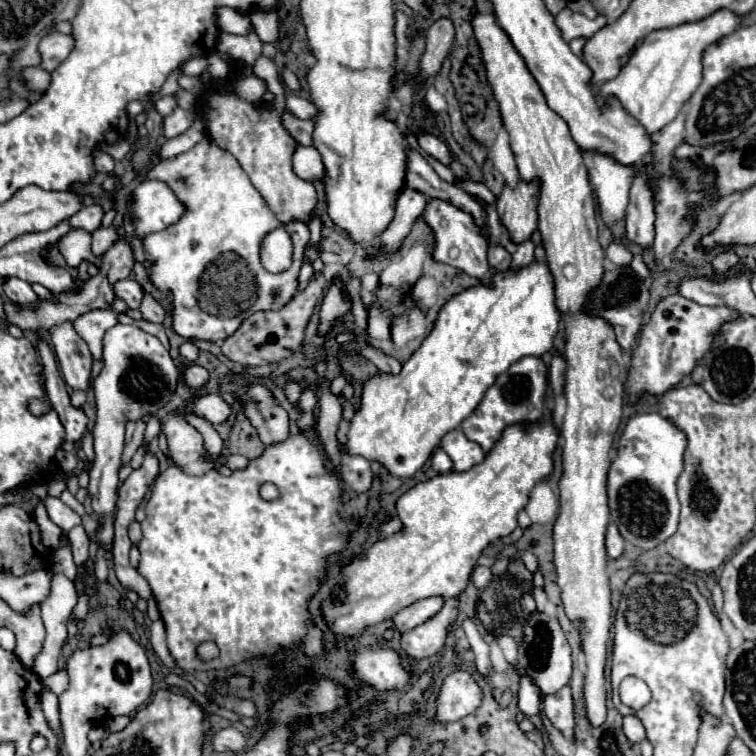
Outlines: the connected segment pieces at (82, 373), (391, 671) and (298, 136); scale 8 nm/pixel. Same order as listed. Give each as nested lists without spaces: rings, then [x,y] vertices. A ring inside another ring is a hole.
[[[71,321],[51,327],[49,333],[67,385],[87,391],[91,375],[91,353],[87,343],[79,337]]]
[[[363,647],[353,661],[355,675],[375,689],[401,689],[409,681],[409,671],[395,649]]]
[[[285,113],[285,115],[281,117],[281,121],[283,121],[283,125],[287,127],[287,131],[291,133],[291,137],[293,137],[297,143],[301,143],[301,145],[311,145],[311,133],[313,133],[313,121],[311,121],[311,119],[303,121],[303,119],[293,117],[291,113]]]

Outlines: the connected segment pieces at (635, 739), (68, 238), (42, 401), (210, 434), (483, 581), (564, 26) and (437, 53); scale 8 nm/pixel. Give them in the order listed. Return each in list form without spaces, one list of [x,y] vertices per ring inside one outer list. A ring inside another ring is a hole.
[[[627,715],[623,719],[623,731],[627,735],[627,739],[631,743],[639,743],[641,739],[645,739],[645,731],[643,731],[643,723],[639,723],[637,715]]]
[[[71,229],[65,237],[61,237],[59,251],[71,267],[77,267],[81,261],[91,261],[95,265],[101,263],[101,257],[91,253],[91,233],[81,229]]]
[[[43,395],[43,397],[39,397],[39,399],[31,399],[31,403],[29,403],[29,411],[31,411],[33,415],[43,415],[43,413],[49,413],[49,411],[51,411],[49,397],[47,397],[47,395]]]
[[[195,415],[187,417],[187,421],[189,421],[193,427],[197,427],[197,431],[199,431],[199,433],[203,433],[205,449],[207,449],[211,455],[219,457],[219,455],[221,455],[221,451],[223,451],[223,439],[221,439],[221,437],[219,437],[219,433],[215,431],[215,427],[213,427],[213,425],[209,425],[207,421],[203,421],[203,419],[199,419],[199,417],[195,417]]]
[[[475,567],[475,571],[471,573],[471,581],[475,583],[477,589],[485,589],[491,583],[491,579],[493,579],[493,575],[491,575],[489,567]]]
[[[565,7],[559,17],[555,17],[555,25],[559,27],[563,39],[569,43],[575,37],[591,37],[595,31],[599,31],[603,25],[607,23],[607,19],[603,15],[599,15],[597,19],[587,19],[581,13],[571,11],[569,7]]]
[[[449,17],[437,19],[427,29],[427,51],[421,59],[421,77],[431,77],[441,69],[441,63],[453,45],[453,37],[453,23]]]

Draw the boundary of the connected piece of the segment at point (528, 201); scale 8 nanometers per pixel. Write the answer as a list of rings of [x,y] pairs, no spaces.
[[[521,181],[515,191],[505,187],[497,197],[499,221],[505,225],[509,239],[515,239],[515,243],[523,243],[523,239],[529,239],[537,229],[537,193],[539,187],[535,181]]]

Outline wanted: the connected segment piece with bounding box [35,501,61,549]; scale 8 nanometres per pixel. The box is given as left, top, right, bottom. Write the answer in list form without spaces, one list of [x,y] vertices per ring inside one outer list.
[[[39,501],[37,509],[35,509],[35,519],[41,527],[41,533],[43,533],[43,543],[49,547],[49,549],[57,549],[59,545],[59,535],[61,535],[61,529],[47,517],[47,513],[43,511],[43,503]]]

